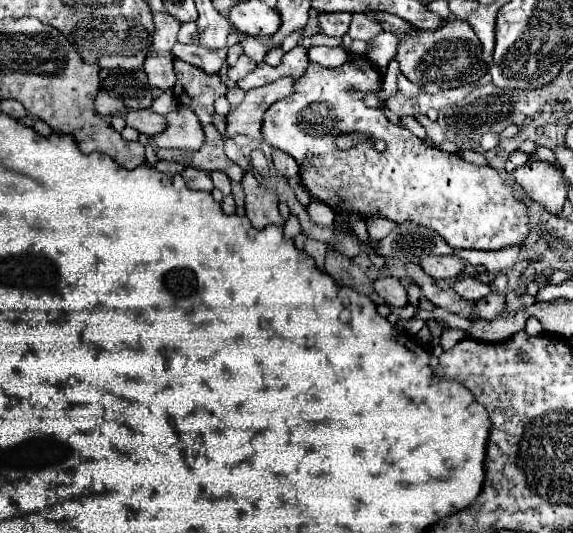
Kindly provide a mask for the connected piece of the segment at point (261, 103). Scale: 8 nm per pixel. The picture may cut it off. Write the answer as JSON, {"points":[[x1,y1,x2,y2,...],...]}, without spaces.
{"points":[[281,78,271,84,253,88,245,92,243,102,237,108,231,108,225,118,225,136,233,138,235,134,247,134,255,140,261,138,261,120,265,110,293,92,293,78]]}

